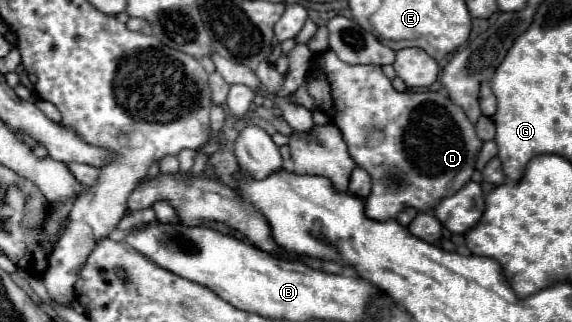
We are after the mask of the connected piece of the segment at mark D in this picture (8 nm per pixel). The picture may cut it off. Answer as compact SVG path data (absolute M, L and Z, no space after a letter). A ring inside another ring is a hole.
M327 51L325 55L319 55L313 61L309 93L331 117L331 121L341 129L343 139L349 145L349 155L373 179L373 189L365 199L365 213L369 215L369 219L395 219L407 207L415 207L417 211L429 213L449 195L453 179L455 191L459 191L471 181L483 141L477 137L475 127L465 117L463 109L453 105L445 93L437 91L399 93L383 75L381 67L373 65L349 67L347 63L341 63L341 59L333 55L333 51Z

